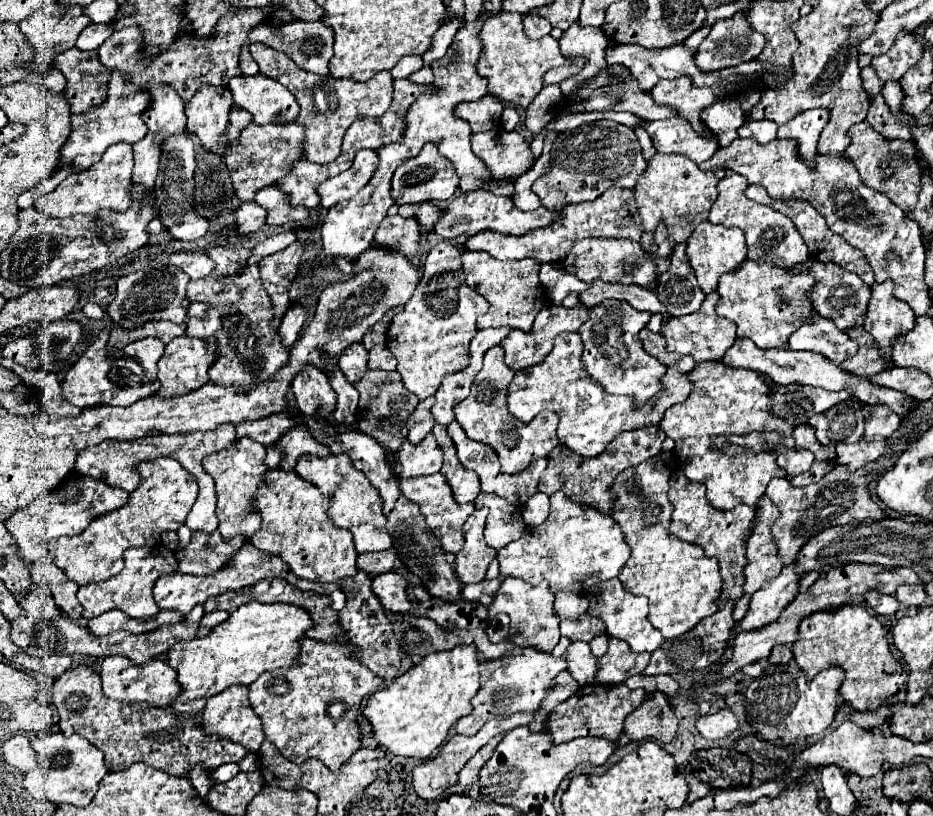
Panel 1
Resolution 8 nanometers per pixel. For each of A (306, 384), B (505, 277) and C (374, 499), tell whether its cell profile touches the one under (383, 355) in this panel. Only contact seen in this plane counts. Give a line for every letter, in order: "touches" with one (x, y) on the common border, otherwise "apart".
A: apart
B: apart
C: apart

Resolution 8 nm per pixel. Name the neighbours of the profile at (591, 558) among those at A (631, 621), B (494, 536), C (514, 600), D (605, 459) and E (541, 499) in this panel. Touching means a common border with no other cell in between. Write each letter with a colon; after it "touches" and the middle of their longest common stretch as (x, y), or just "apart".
A: touches (601, 581)
B: touches (513, 541)
C: touches (529, 583)
D: touches (580, 502)
E: touches (547, 515)

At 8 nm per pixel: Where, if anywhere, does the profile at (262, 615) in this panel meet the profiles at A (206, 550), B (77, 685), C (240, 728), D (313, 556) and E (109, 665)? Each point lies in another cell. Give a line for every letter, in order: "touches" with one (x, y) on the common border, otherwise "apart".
A: apart
B: touches (189, 714)
C: touches (221, 692)
D: apart
E: touches (177, 682)

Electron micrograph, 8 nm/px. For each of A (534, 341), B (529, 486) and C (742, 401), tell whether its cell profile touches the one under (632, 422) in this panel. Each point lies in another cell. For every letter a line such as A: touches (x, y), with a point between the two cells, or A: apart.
A: touches (548, 352)
B: apart
C: touches (680, 402)

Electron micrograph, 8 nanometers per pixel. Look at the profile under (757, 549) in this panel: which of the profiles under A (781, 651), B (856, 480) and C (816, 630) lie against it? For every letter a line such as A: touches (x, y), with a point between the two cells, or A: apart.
A: apart
B: touches (770, 528)
C: apart

